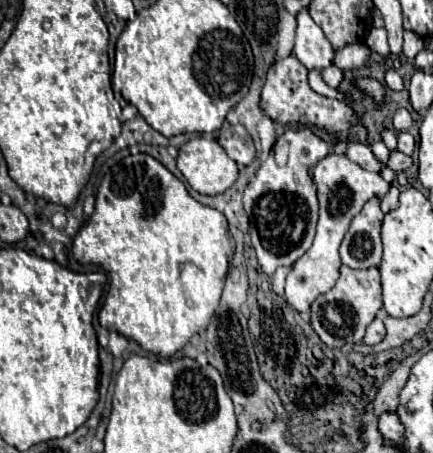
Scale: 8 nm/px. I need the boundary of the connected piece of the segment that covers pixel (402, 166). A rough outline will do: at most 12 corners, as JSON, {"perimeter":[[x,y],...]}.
{"perimeter":[[392,152],[388,166],[394,172],[406,172],[412,158]]}

